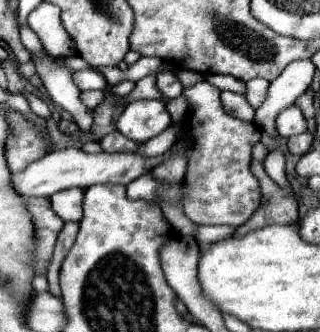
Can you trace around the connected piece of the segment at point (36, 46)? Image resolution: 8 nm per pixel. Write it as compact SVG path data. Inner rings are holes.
M21 27L21 41L33 55L43 55L43 45L41 45L39 37L29 27Z

